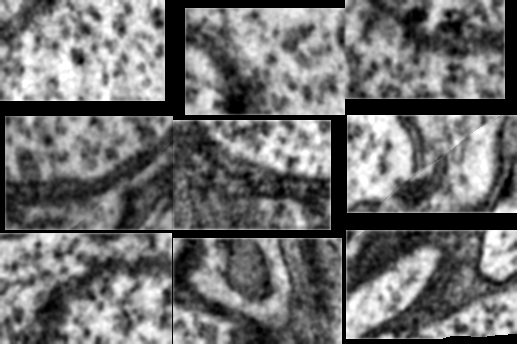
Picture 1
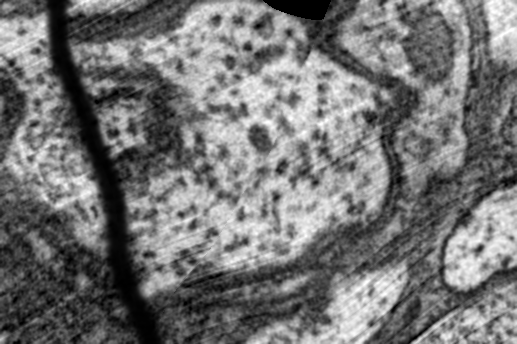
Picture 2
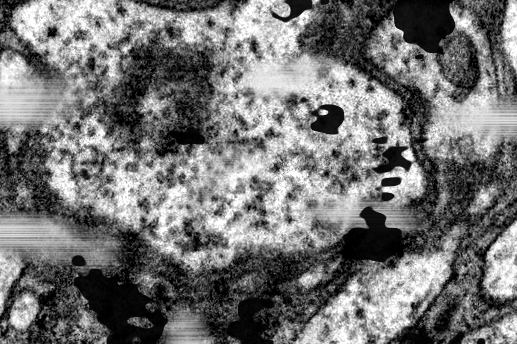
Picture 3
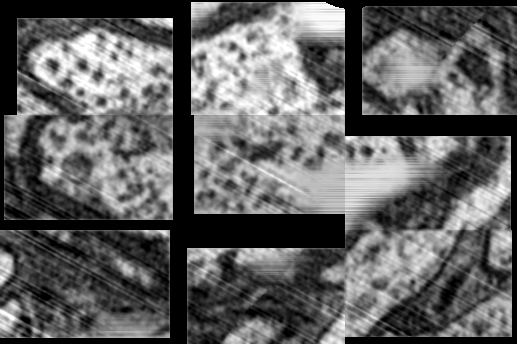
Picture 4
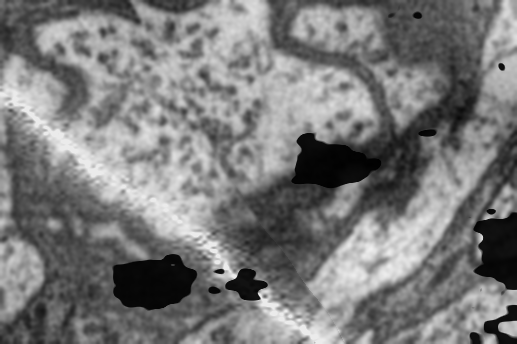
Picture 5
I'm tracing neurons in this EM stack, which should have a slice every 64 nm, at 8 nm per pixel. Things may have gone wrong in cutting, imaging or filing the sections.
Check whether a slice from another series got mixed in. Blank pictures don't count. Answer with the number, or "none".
none

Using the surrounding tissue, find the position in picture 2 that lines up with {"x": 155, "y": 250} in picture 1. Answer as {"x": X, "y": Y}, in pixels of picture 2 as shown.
{"x": 108, "y": 48}

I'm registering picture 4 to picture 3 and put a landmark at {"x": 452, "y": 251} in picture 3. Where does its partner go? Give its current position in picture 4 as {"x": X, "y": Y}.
{"x": 449, "y": 234}

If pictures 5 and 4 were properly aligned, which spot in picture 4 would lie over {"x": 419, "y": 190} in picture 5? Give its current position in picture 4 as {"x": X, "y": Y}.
{"x": 437, "y": 220}

